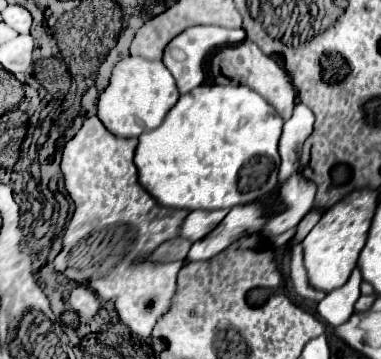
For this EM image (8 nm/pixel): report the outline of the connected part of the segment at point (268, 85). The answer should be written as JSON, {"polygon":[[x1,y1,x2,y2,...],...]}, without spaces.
{"polygon":[[243,41,239,45,225,46,227,49,220,48,215,52,209,61,209,75,203,83,218,85,247,85,253,91,257,91,263,99,269,101,269,105,283,117,283,121,287,121,293,113,295,107,295,87,289,79,289,75,285,73,283,67,279,67,271,57,267,57,265,53,261,53,261,49,255,43]]}

